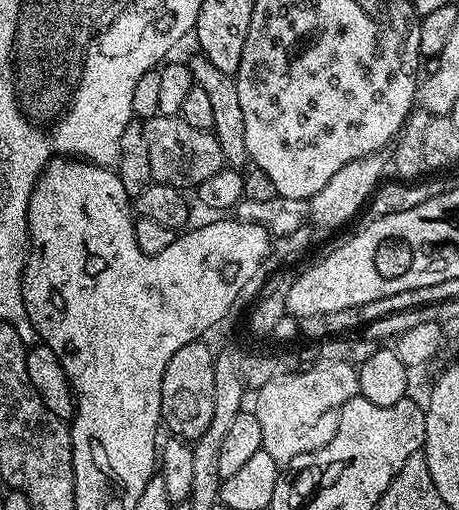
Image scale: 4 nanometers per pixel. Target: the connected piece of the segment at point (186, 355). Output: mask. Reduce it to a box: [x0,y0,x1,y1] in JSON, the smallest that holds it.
[161,341,215,441]

